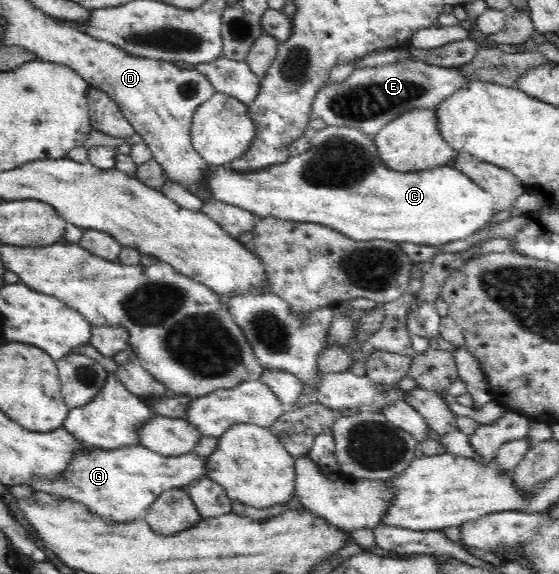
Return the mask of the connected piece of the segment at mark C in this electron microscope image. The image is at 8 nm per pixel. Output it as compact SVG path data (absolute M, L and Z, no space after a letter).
M325 127L313 134L309 151L291 156L280 165L239 173L229 165L209 165L203 174L202 185L205 193L199 196L205 202L239 207L258 219L276 217L299 223L320 223L362 242L384 239L397 243L443 246L471 236L495 215L493 198L451 165L409 174L389 171L379 160L373 136L367 136L354 127Z

